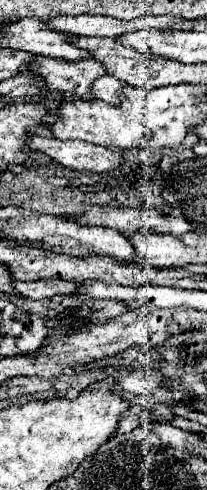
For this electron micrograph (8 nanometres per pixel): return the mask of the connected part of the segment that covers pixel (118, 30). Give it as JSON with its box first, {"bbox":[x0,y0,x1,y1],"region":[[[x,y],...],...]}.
{"bbox":[48,16,144,38],"region":[[[56,16],[48,20],[50,28],[66,32],[66,34],[76,34],[76,36],[110,36],[118,38],[126,32],[138,30],[144,26],[140,20],[124,22],[112,16]]]}

